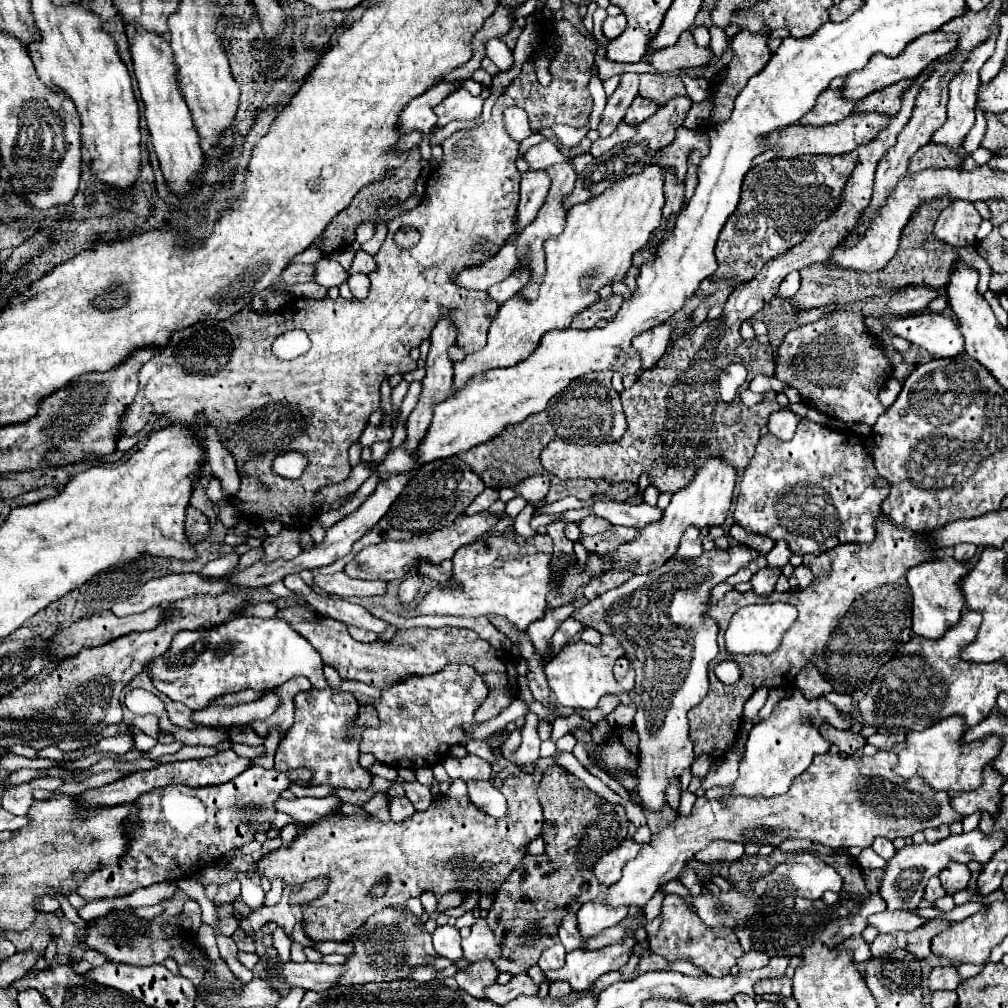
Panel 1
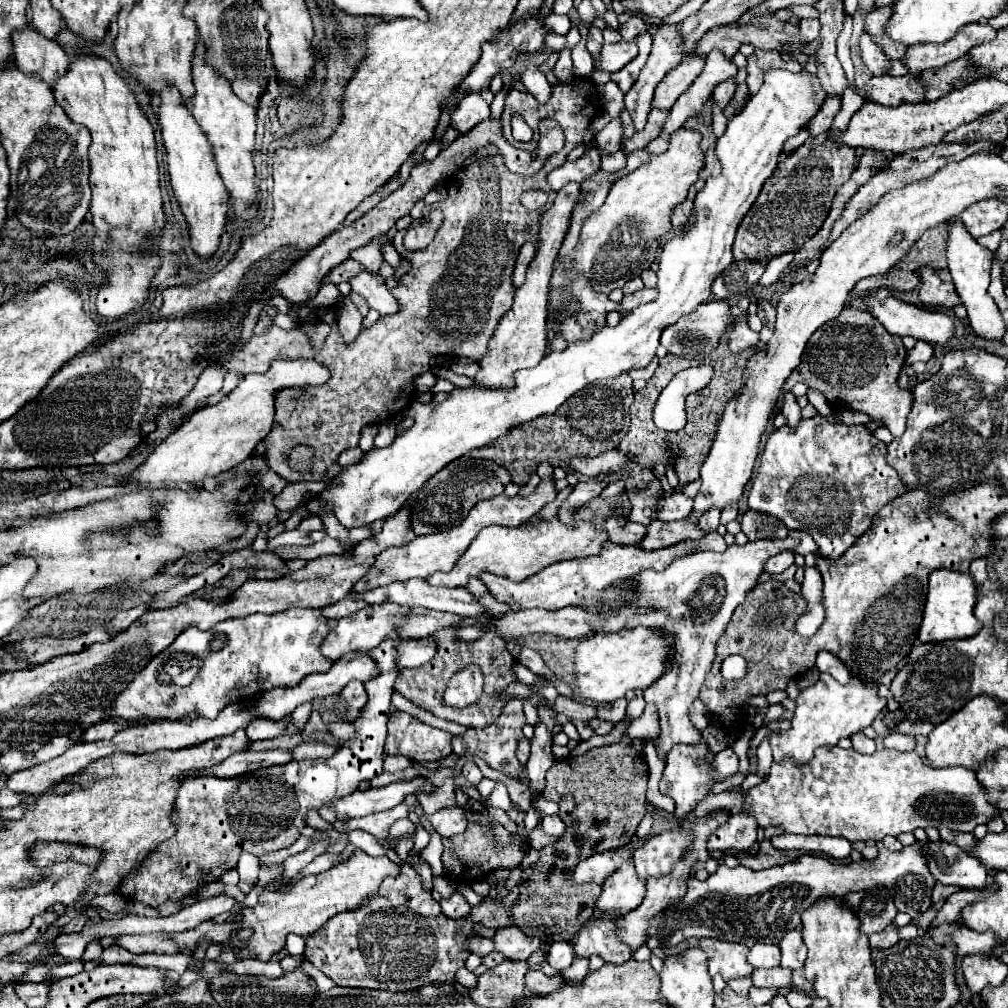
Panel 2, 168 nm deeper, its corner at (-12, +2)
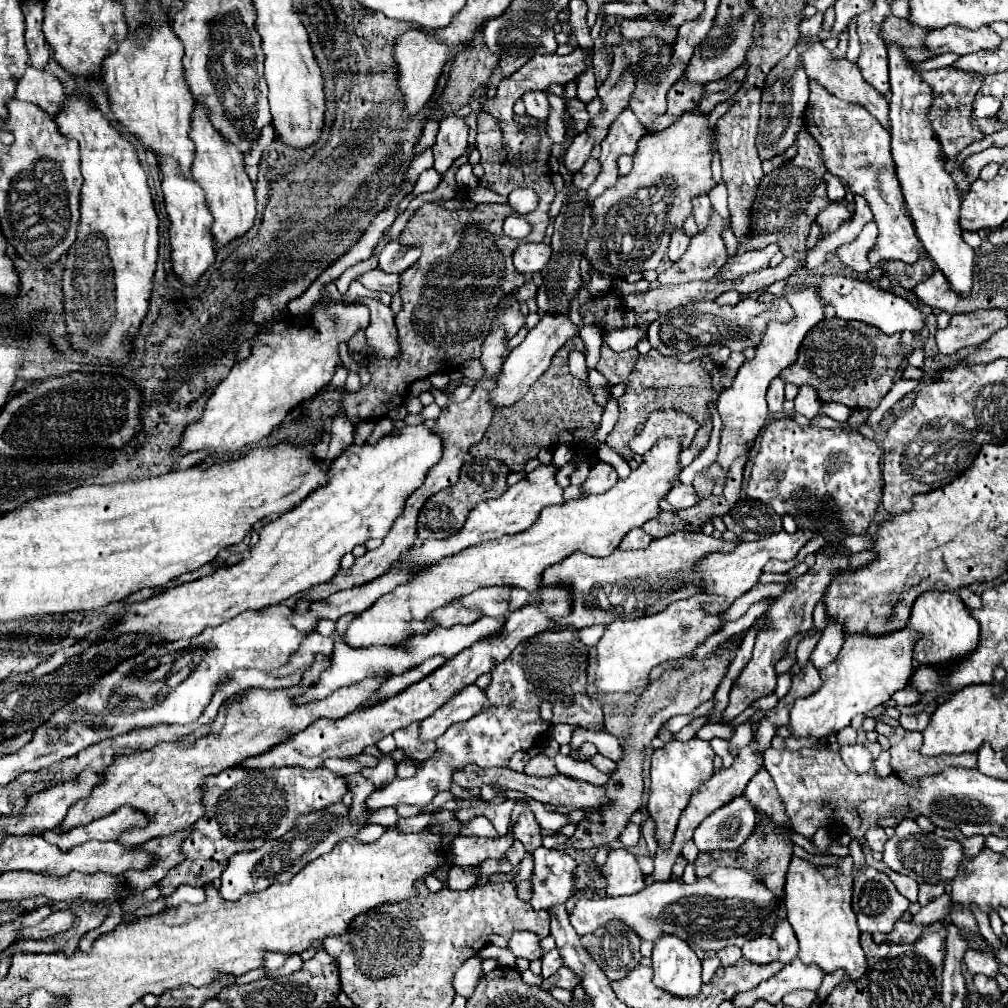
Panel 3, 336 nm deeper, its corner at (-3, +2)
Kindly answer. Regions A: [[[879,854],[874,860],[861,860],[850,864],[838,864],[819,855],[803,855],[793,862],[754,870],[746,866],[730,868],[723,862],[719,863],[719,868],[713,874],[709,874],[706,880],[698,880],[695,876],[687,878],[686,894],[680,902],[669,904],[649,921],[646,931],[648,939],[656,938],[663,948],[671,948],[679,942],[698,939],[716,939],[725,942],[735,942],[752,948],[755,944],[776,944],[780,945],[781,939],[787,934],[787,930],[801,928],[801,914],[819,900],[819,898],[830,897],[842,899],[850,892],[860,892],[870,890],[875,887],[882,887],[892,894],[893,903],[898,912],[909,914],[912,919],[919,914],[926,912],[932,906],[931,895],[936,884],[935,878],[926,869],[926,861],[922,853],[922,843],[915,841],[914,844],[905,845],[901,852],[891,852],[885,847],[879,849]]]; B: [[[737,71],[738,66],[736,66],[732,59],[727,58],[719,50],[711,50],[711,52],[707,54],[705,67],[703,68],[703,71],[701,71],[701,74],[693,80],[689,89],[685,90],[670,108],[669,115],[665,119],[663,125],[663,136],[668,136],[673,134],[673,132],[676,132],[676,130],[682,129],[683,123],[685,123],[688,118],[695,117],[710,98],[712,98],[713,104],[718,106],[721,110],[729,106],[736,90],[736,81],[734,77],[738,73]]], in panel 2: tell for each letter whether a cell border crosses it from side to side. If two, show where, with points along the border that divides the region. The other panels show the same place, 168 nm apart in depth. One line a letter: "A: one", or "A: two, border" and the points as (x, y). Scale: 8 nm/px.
A: one
B: two, border (733, 78), (729, 77), (721, 81), (714, 88), (711, 94), (712, 97)

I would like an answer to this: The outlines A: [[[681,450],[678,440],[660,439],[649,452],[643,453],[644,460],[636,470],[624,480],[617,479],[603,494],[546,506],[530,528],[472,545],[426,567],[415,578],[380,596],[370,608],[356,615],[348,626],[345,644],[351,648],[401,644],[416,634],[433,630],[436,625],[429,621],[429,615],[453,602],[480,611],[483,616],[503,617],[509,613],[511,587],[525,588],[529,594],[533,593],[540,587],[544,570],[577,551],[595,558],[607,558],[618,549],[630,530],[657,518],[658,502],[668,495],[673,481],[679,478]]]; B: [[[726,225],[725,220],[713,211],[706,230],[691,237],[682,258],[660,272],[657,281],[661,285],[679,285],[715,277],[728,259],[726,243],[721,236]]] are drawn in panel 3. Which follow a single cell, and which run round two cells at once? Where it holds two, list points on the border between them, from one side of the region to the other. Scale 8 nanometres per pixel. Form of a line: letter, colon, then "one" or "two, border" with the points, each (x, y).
A: two, border (510, 587), (507, 585), (480, 587), (457, 597), (453, 601)
B: one

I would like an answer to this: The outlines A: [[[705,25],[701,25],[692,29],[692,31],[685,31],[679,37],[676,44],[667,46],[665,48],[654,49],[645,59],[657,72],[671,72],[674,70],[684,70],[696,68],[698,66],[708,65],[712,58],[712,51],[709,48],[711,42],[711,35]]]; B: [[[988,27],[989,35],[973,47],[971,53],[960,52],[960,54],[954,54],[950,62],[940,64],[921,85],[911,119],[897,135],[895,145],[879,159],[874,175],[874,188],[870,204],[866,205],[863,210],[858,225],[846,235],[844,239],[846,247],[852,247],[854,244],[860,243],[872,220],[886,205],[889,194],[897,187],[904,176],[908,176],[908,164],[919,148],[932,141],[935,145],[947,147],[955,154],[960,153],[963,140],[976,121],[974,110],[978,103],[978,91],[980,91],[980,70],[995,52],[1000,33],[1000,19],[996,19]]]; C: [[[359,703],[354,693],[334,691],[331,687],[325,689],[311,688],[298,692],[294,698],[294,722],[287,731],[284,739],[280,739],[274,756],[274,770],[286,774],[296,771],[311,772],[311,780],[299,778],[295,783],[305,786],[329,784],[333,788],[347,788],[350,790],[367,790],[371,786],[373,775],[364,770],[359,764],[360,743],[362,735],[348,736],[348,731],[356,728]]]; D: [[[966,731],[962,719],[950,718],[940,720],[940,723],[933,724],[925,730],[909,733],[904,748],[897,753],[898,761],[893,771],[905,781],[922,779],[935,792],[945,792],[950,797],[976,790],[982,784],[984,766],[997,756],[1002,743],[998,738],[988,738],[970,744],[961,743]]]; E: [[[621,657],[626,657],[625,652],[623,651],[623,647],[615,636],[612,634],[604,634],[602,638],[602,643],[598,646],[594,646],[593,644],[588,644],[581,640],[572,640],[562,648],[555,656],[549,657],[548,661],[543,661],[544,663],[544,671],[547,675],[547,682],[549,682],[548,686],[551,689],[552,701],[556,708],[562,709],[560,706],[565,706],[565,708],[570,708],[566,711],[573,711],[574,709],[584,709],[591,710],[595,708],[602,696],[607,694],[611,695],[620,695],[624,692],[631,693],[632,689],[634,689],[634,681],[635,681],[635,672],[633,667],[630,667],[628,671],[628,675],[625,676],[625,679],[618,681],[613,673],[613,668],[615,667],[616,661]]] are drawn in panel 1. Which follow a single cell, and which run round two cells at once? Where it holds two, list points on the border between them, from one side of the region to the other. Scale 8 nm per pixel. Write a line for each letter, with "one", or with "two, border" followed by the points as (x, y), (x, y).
A: two, border (692, 31), (691, 34), (694, 41), (701, 47), (708, 48)
B: two, border (969, 53), (948, 81), (945, 119), (931, 135), (931, 140)
C: one
D: one
E: one

